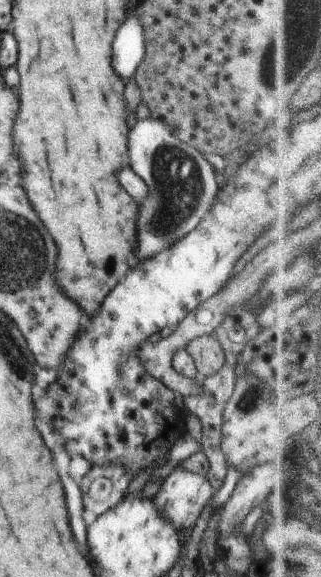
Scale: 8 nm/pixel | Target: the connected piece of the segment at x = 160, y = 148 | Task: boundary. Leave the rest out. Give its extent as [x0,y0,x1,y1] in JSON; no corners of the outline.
[128,119,220,261]

